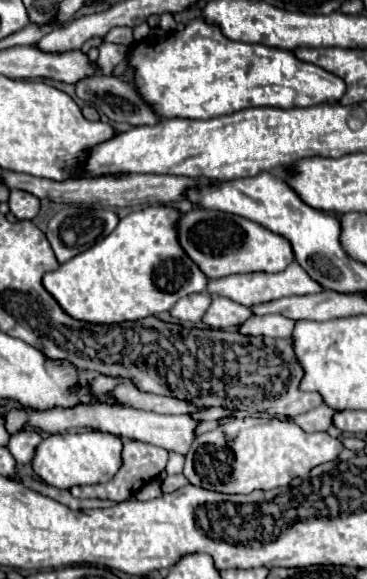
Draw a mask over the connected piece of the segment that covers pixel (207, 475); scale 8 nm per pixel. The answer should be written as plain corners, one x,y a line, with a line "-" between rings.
240,417
234,419
214,431
202,433
194,439
192,449
186,455
184,465
184,477
202,489
218,491
226,495
238,495
238,493
252,493
256,489
270,491
276,487
288,485
294,477
304,477
312,467
318,467
328,461
336,461
342,453
344,445
340,439
330,437
328,433
306,433
296,423
282,421
282,419
266,419
266,417

